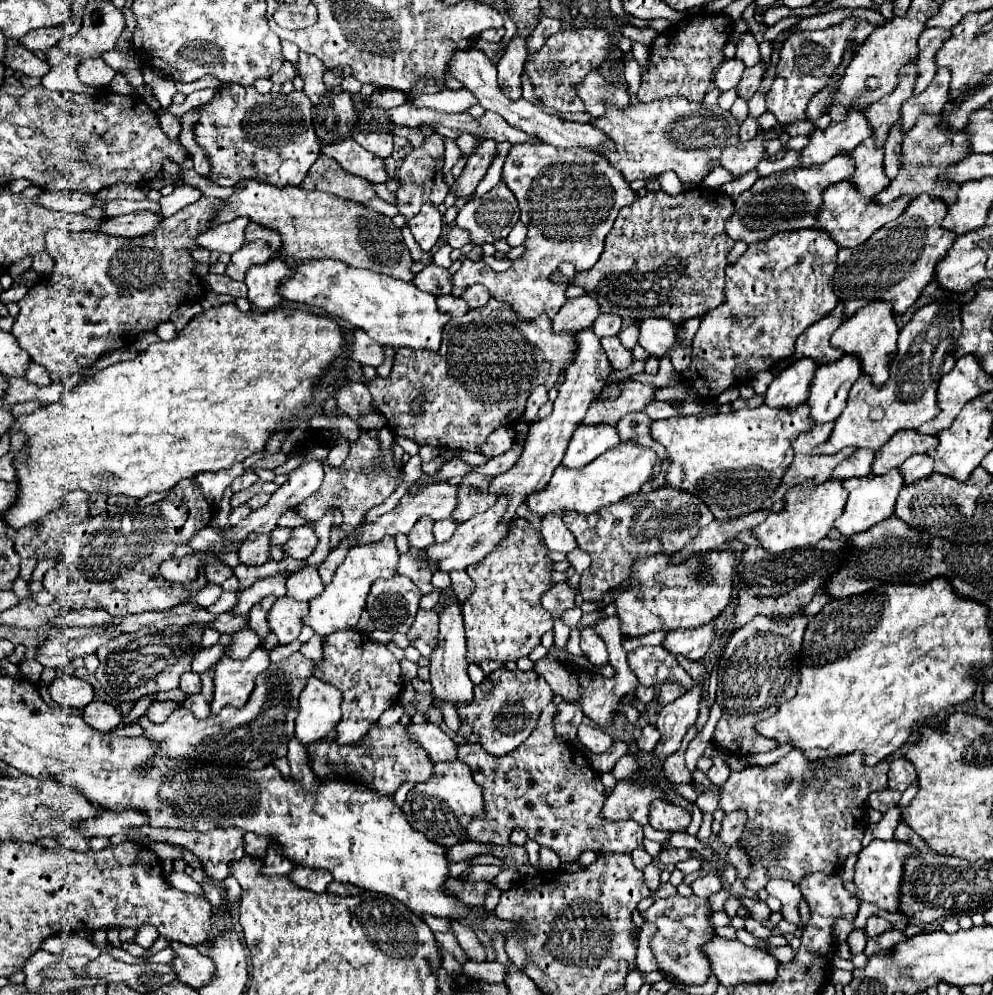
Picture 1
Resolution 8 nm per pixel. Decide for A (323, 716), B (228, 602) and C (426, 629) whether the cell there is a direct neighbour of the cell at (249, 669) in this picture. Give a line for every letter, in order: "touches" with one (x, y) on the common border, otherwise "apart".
A: apart
B: apart
C: apart

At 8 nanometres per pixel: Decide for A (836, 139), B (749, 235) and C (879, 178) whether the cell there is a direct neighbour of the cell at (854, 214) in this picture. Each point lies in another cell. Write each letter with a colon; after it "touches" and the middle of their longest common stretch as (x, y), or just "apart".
A: apart
B: touches (820, 199)
C: touches (855, 189)

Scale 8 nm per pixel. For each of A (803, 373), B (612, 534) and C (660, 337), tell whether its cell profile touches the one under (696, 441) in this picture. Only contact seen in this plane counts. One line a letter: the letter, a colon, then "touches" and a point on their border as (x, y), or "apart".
A: touches (783, 408)
B: touches (692, 494)
C: apart

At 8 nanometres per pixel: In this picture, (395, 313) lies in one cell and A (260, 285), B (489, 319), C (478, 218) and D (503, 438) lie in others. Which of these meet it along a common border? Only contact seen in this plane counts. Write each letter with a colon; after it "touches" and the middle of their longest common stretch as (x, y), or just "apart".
A: touches (281, 280)
B: touches (427, 349)
C: apart
D: apart

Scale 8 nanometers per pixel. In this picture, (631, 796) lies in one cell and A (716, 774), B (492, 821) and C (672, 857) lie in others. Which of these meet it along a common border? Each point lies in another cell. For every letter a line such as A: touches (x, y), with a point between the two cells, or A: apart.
A: apart
B: touches (617, 820)
C: apart

